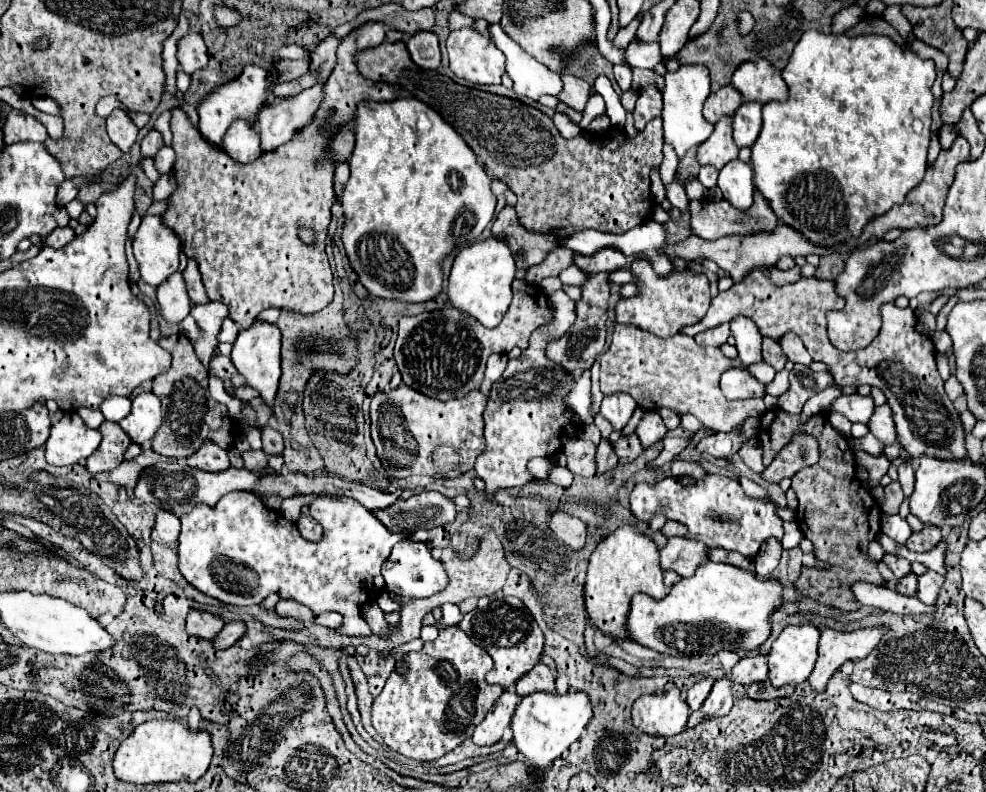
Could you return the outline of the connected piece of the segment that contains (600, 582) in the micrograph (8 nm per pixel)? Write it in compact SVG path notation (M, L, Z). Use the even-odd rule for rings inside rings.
M632 525L618 527L612 535L598 543L588 559L588 575L584 581L584 605L590 623L612 639L630 639L626 621L630 613L630 601L636 593L650 595L652 599L664 599L666 587L662 583L664 573L656 567L658 547L650 537L640 533Z

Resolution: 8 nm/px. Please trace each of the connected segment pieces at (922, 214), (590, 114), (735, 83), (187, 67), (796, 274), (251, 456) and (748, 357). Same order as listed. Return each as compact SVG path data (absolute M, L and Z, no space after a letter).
M956 137L950 149L940 151L940 155L936 159L936 165L928 167L924 181L912 191L912 195L908 195L908 199L900 207L892 207L892 211L888 211L880 219L872 219L872 223L868 223L868 227L864 227L864 233L860 237L848 241L848 247L864 245L872 237L882 239L882 235L888 229L894 229L894 227L904 231L904 229L912 229L912 227L932 227L932 225L940 223L942 209L944 209L944 203L946 203L946 195L948 195L948 187L952 185L952 179L954 179L954 169L962 161L970 161L970 145L968 145L968 141L964 137Z
M596 93L596 95L592 95L590 99L588 99L588 105L586 105L586 111L584 111L584 117L582 117L582 121L580 121L580 127L584 129L594 117L598 117L598 115L604 115L604 99Z
M768 59L742 63L732 75L732 87L746 103L758 101L766 105L770 101L788 99L788 87L780 77L780 71L776 71Z
M188 33L178 41L178 53L176 59L180 67L190 75L198 69L204 69L208 65L208 51L204 45L204 39L200 33Z
M758 267L758 271L768 273L770 281L774 285L786 285L786 283L792 283L792 281L800 279L800 267L796 267L796 271L778 271L776 267Z
M246 451L242 453L242 459L244 459L244 469L254 473L264 473L264 469L268 467L268 457L262 451Z
M742 317L732 319L730 331L736 339L740 369L748 369L750 365L762 361L762 347L760 347L762 335L760 335L758 327L752 323L752 319L742 319Z

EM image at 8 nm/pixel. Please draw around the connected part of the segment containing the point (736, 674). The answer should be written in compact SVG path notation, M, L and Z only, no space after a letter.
M756 655L756 657L744 657L740 659L732 671L730 671L732 681L748 687L752 683L758 681L766 681L768 679L768 665L766 665L766 657L764 655Z

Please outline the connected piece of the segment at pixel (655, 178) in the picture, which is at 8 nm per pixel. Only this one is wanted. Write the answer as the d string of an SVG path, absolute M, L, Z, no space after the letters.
M653 169L651 171L651 192L654 196L653 200L656 204L660 205L666 198L666 191L664 189L664 184L661 181L660 173L658 169Z

